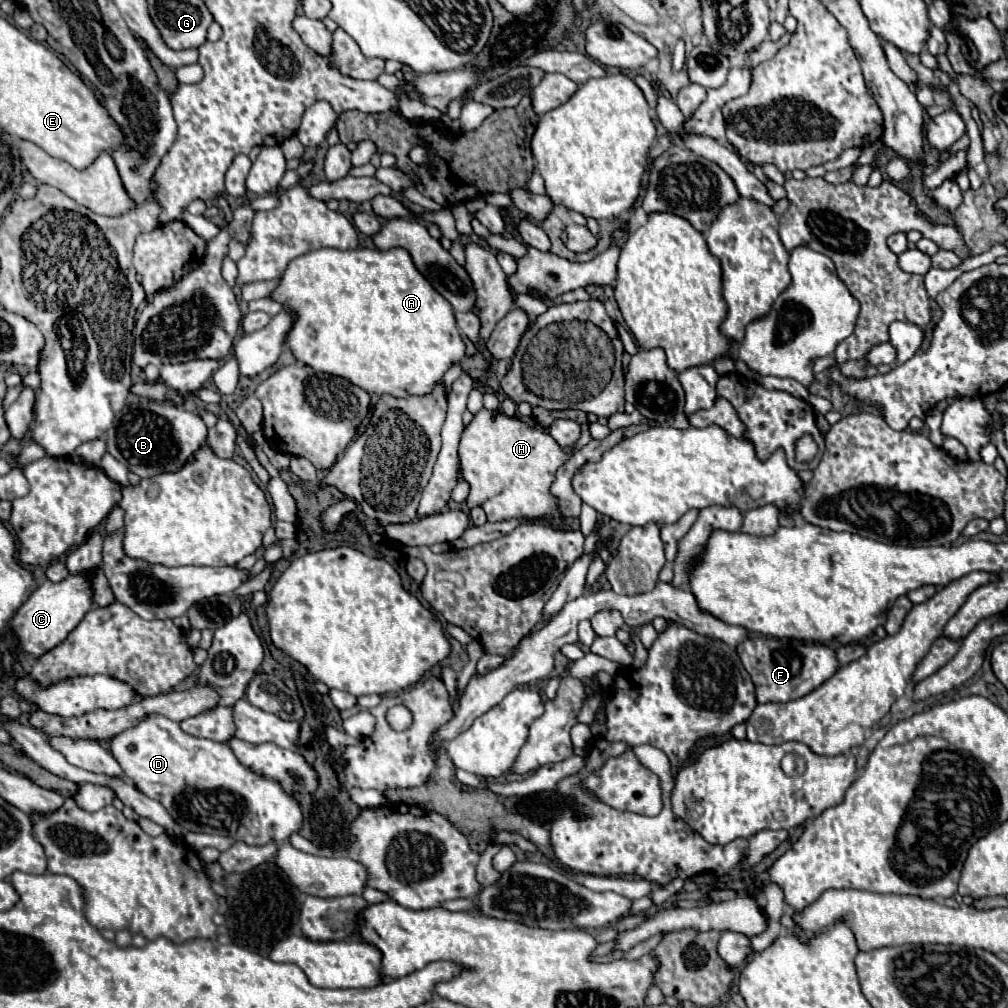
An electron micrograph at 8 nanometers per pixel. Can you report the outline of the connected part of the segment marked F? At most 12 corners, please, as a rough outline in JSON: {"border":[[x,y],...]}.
{"border":[[789,638],[737,646],[757,702],[807,696],[841,664]]}

